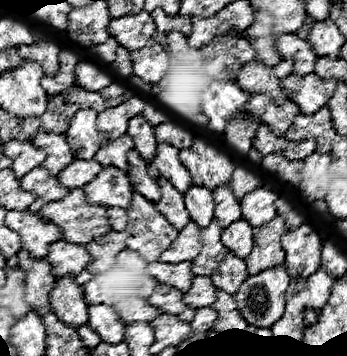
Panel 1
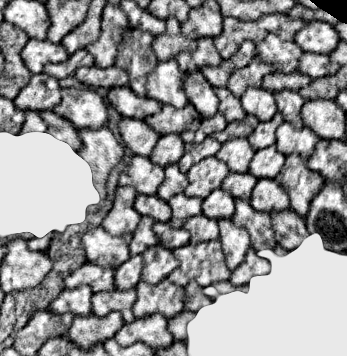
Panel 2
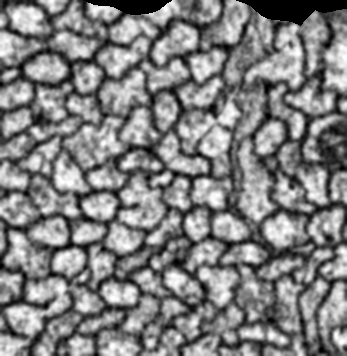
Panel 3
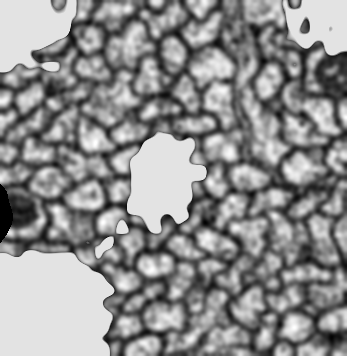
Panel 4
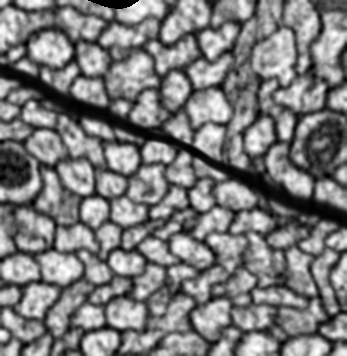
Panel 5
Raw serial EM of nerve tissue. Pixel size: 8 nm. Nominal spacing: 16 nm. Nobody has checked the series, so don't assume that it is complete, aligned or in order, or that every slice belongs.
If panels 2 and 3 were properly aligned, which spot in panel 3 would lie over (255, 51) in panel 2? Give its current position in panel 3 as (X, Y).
(142, 342)

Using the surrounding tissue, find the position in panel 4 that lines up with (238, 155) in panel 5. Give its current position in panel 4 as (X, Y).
(251, 103)

